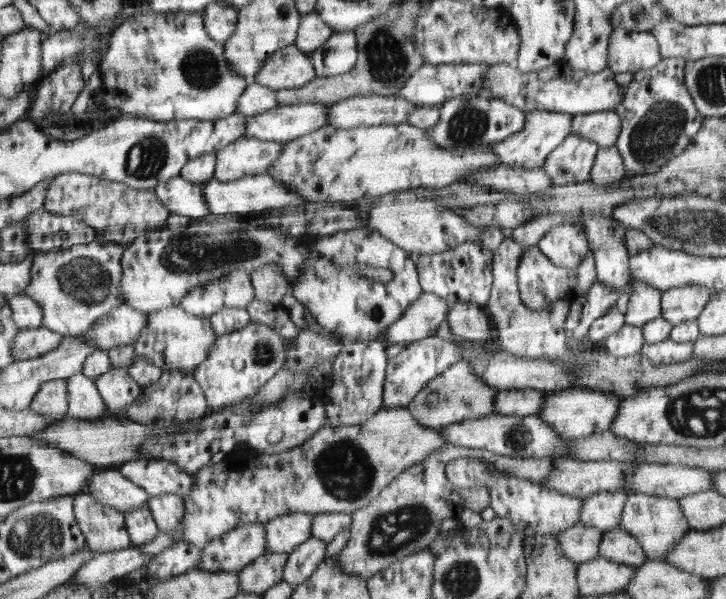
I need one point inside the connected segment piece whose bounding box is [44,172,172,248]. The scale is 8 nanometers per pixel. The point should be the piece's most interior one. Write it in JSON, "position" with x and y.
{"position":[118,213]}

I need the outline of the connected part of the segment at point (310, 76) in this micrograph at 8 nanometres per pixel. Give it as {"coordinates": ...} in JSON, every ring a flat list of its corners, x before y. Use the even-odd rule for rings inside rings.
{"coordinates":[[295,45,284,47,272,54,256,75,256,84,275,92,301,89,317,77,310,55,300,51]]}

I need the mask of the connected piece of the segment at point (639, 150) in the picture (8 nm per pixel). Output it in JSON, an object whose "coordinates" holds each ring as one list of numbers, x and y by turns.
{"coordinates":[[662,59,654,68,637,71,633,76,623,104,615,109,623,120,623,130,615,145,623,156,626,176,655,174,687,150,702,128,704,118,688,90,683,59]]}

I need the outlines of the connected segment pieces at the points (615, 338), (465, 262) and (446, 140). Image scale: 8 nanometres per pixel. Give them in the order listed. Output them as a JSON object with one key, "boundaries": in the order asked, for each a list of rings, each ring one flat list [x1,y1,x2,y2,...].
{"boundaries":[[[624,324,617,333,612,333,604,339,604,346,611,355,629,357,638,355,643,350,646,339,642,327]],[[474,241,462,242,443,253,420,254,416,264,419,282,424,293,434,293,449,304,470,303,485,308,491,296,493,284,493,253,484,244]],[[456,96,443,102,440,106,440,120,436,125,424,129,431,139,442,146,446,151,455,151,463,154,470,148,495,145,506,140,508,136,516,134,526,124,526,113,501,99,485,96]]]}

